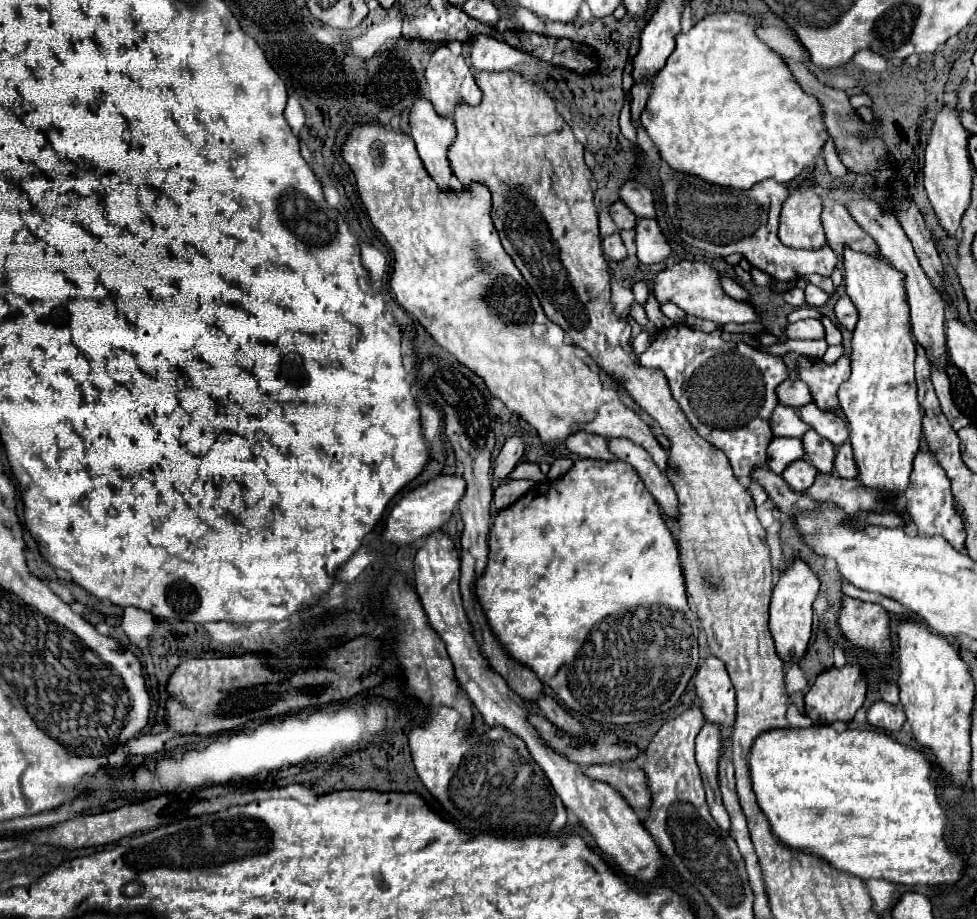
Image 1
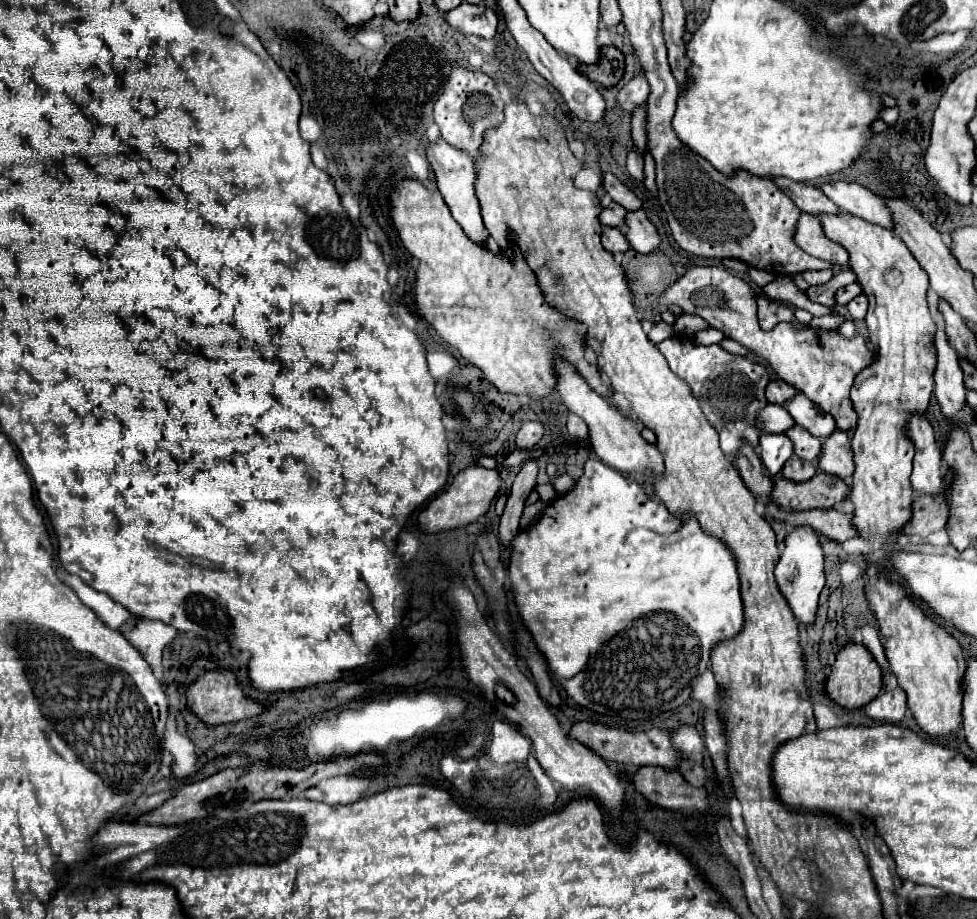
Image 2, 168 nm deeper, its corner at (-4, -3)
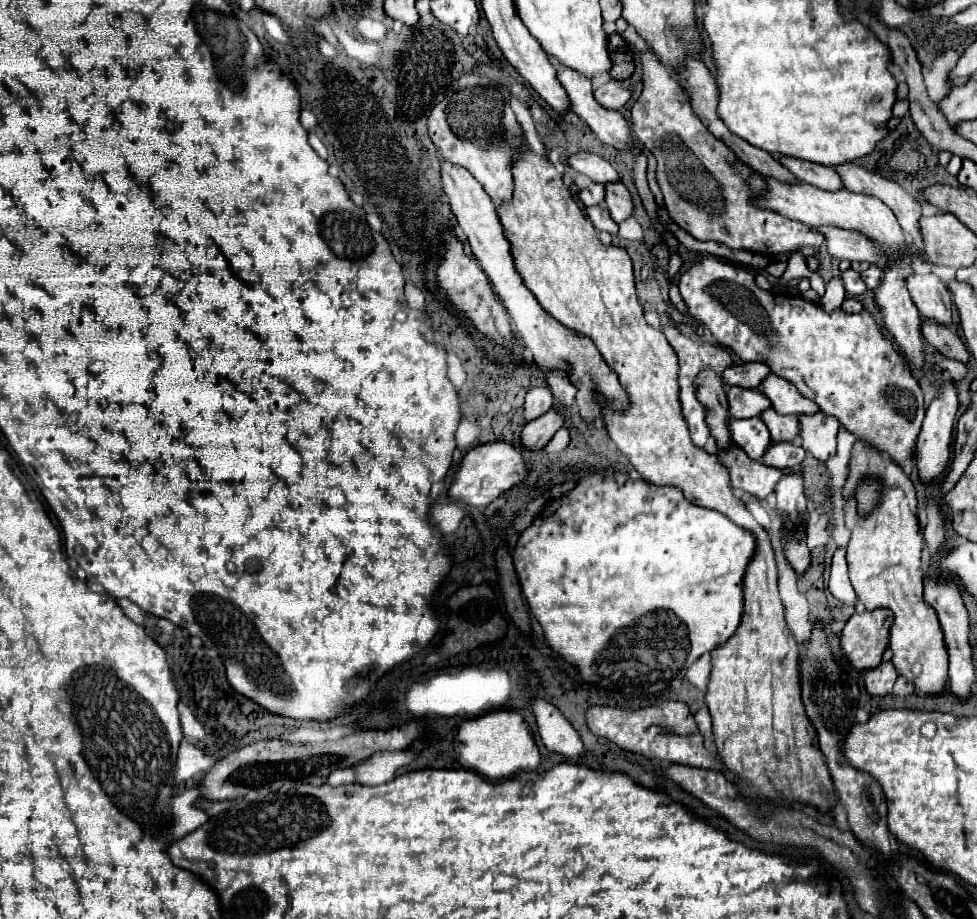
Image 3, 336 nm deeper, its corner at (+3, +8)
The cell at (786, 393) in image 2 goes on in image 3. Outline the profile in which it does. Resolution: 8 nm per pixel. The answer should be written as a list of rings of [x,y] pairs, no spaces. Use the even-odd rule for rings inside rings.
[[[739,363],[725,369],[725,375],[721,377],[725,385],[757,389],[767,375],[769,375],[769,367],[765,367],[765,363]]]

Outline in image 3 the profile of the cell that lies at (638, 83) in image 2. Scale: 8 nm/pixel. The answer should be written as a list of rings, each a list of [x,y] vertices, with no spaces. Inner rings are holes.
[[[615,81],[605,83],[599,89],[595,89],[595,99],[605,109],[621,109],[629,101],[629,97],[631,97],[631,93],[627,89],[621,89]]]

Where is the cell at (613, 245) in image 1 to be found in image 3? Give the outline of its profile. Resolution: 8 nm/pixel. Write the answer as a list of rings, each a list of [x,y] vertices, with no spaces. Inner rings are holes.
[[[593,205],[593,207],[587,207],[585,211],[587,211],[587,215],[591,217],[595,229],[607,231],[607,233],[611,233],[611,235],[617,235],[617,223],[611,219],[611,215],[609,215],[609,211],[607,211],[605,207]]]

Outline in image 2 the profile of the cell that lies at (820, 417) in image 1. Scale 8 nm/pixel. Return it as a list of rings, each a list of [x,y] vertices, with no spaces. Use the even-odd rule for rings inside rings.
[[[798,394],[796,398],[788,400],[786,410],[798,426],[806,428],[818,438],[828,438],[836,430],[836,422],[832,420],[832,416],[820,412],[820,408],[816,408],[816,404],[812,404],[804,394]]]

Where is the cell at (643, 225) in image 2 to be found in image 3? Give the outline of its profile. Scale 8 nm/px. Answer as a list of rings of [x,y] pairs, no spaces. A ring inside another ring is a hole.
[[[621,181],[605,185],[605,205],[617,223],[621,223],[633,215],[631,195]]]

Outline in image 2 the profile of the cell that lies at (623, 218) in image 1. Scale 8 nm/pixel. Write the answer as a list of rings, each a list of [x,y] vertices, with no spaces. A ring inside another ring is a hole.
[[[612,202],[608,208],[602,210],[600,222],[602,222],[604,226],[616,226],[616,228],[622,228],[622,226],[624,226],[624,216],[626,216],[626,210],[624,210],[620,204]]]

